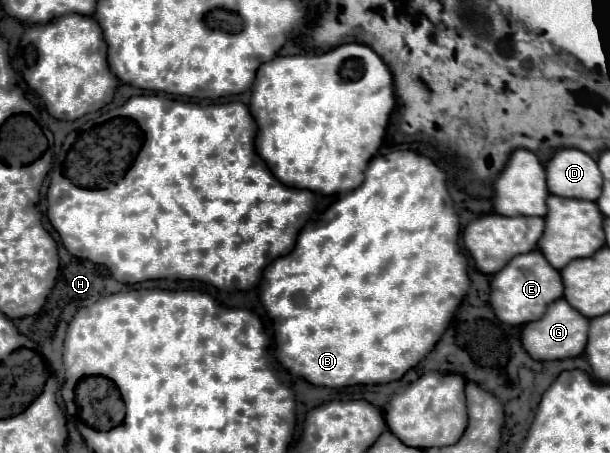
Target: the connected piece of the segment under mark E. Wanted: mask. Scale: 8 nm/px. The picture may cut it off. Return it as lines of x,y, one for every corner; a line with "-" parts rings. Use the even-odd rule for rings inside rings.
539,251
523,253
513,257
499,273
491,279
489,305
495,317
505,325
525,325
539,319
551,301
557,301
563,295
563,283
557,269
553,269

